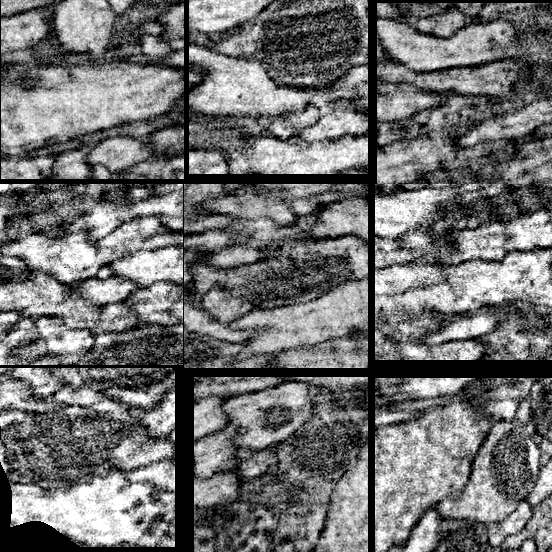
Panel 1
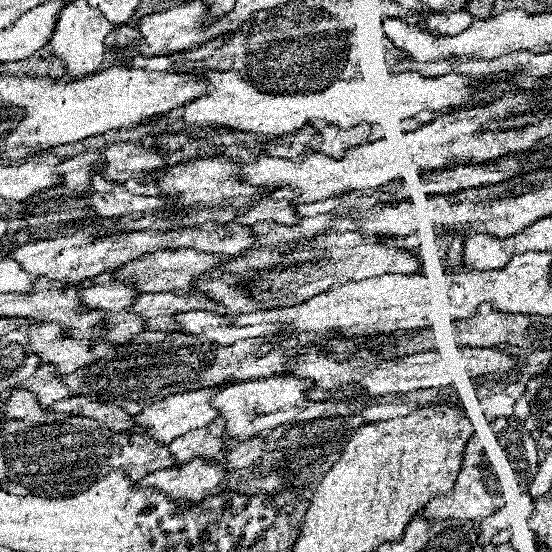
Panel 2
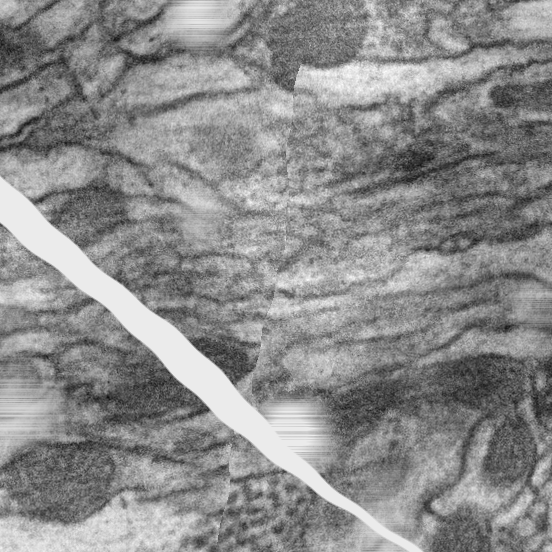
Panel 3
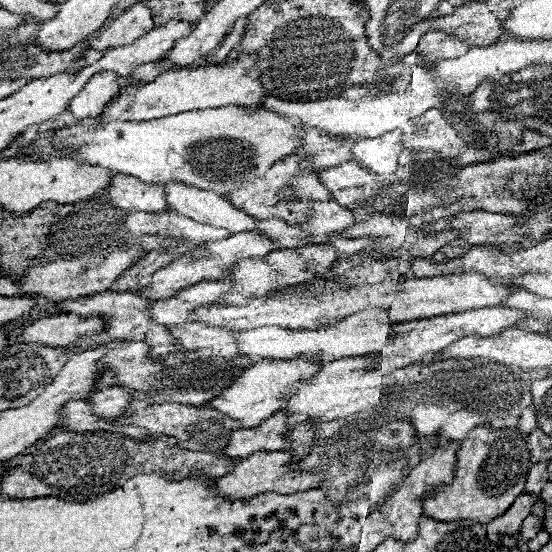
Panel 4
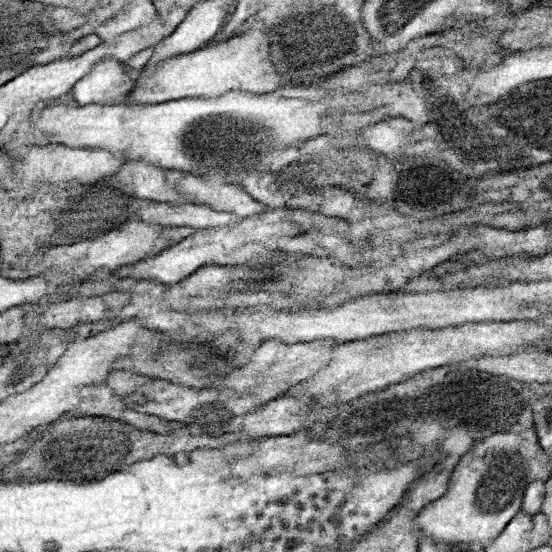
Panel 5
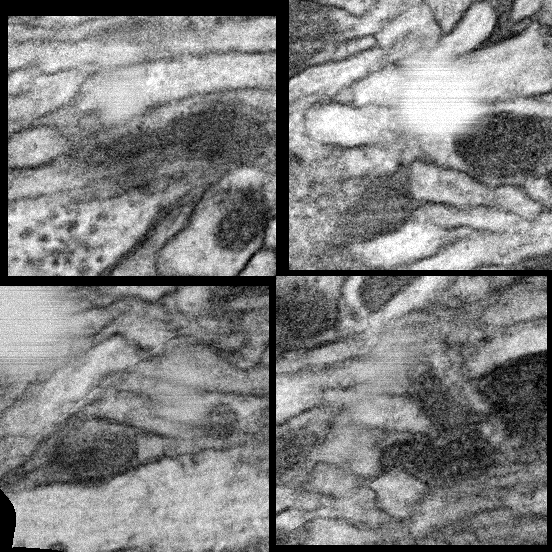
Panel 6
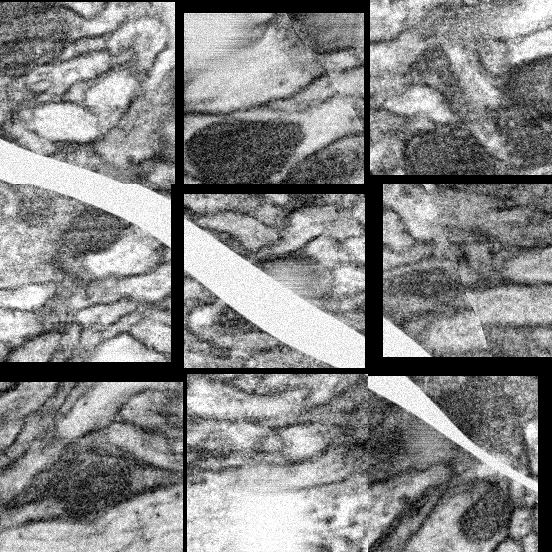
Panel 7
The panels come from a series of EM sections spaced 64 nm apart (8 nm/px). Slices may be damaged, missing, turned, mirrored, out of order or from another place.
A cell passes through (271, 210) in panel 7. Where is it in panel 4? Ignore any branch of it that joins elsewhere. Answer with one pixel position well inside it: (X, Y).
(204, 207)

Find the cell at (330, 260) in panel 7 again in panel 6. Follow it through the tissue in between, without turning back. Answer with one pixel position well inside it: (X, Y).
(290, 521)

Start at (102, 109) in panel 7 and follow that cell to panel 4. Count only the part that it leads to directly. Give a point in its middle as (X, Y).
(103, 89)

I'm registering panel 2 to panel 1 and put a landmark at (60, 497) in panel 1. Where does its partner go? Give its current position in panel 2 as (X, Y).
(53, 508)

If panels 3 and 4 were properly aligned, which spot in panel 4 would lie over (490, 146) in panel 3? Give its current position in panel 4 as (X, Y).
(481, 157)

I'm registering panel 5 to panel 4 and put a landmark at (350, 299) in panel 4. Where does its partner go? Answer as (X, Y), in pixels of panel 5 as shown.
(352, 284)

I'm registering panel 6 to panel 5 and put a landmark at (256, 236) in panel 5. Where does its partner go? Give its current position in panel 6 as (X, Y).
(532, 237)

